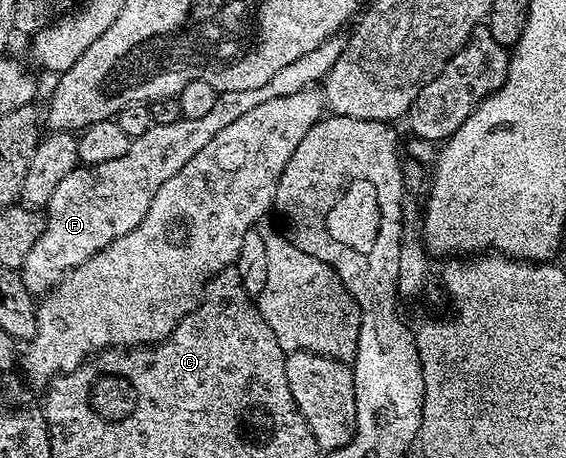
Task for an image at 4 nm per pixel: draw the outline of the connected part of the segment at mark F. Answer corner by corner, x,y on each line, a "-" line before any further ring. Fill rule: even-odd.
338,38
320,42
316,50
308,50
304,58
296,58
296,62
288,62
284,70
276,70
264,86
256,86
252,90
228,90
219,92
216,106
204,118
180,119
169,126
154,124
144,134
133,137
128,154
120,158
112,158
108,162
79,166
72,169
56,190
52,190
52,198
44,205
44,223
40,238
24,258
20,275
24,286
31,294
42,294
49,291
61,281
67,272
83,264
92,254
110,244
116,238
128,234
140,224
148,206
152,206
152,198
156,198
156,190
172,178
186,165
224,126
236,122
240,114
248,114
248,110
269,102
272,98
284,98
288,94
303,92
304,89
323,81
336,66
336,58
340,58
344,44

